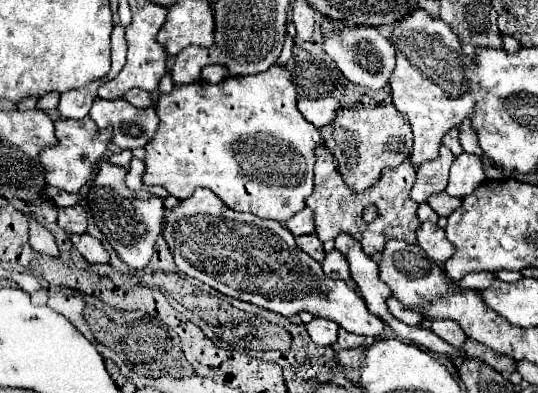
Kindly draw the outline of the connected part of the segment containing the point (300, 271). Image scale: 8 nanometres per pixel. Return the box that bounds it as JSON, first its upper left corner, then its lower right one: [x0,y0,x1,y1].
[162,187,384,337]

